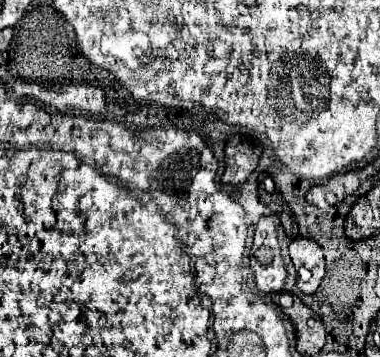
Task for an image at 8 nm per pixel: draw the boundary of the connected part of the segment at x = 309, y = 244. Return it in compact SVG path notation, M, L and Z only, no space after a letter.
M297 237L289 245L289 255L297 269L307 267L311 271L311 279L307 283L301 283L299 289L303 293L315 293L325 275L325 259L323 259L321 247L313 239Z

